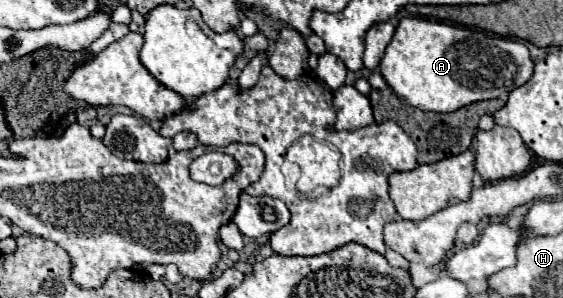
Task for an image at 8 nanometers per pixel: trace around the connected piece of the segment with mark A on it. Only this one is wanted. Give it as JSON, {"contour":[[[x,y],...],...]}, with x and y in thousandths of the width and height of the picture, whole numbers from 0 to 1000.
{"contour":[[[714,60],[675,208],[675,248],[718,349],[782,383],[902,315],[934,282],[945,242],[948,208],[927,141],[753,60]]]}

